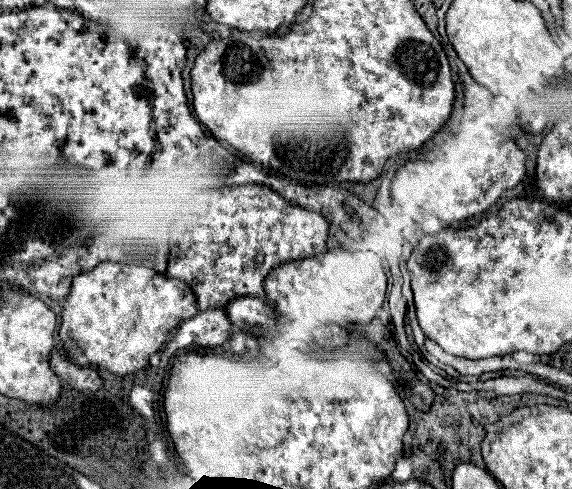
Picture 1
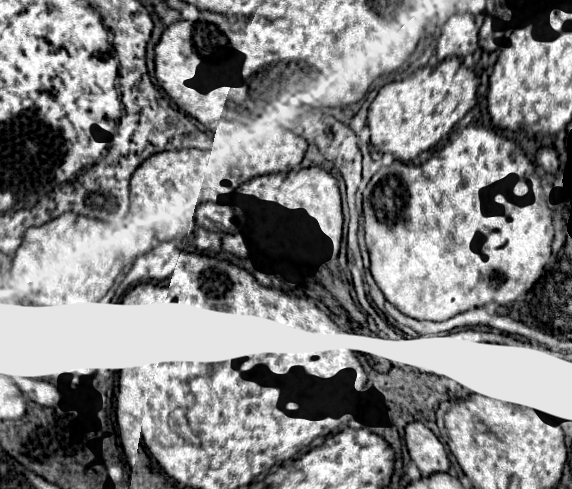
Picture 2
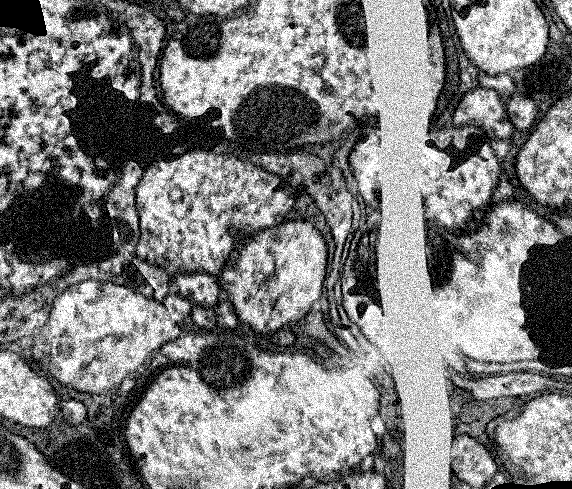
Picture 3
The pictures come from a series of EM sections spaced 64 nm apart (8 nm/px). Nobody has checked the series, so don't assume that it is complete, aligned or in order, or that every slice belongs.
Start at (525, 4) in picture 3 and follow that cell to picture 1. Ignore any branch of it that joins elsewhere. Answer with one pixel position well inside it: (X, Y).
(504, 44)

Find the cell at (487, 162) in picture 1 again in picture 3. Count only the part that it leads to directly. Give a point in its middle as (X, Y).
(439, 175)

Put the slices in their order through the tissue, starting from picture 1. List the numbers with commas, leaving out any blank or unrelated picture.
1, 2, 3

